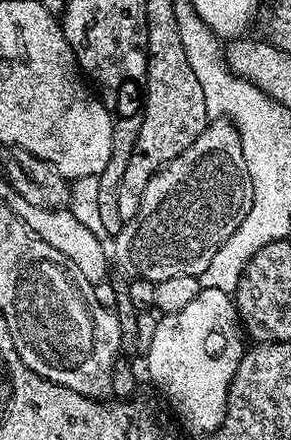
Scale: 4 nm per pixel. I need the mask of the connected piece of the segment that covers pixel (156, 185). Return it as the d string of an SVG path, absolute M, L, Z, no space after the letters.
M229 119L210 120L209 128L201 132L199 139L195 139L187 151L166 161L153 174L141 196L136 218L122 224L119 235L112 238L112 260L129 279L158 283L176 277L200 278L201 273L211 267L215 251L219 251L235 231L239 231L243 219L247 219L247 211L251 211L252 202L251 175L247 171L247 159L243 157L243 143L236 125Z

